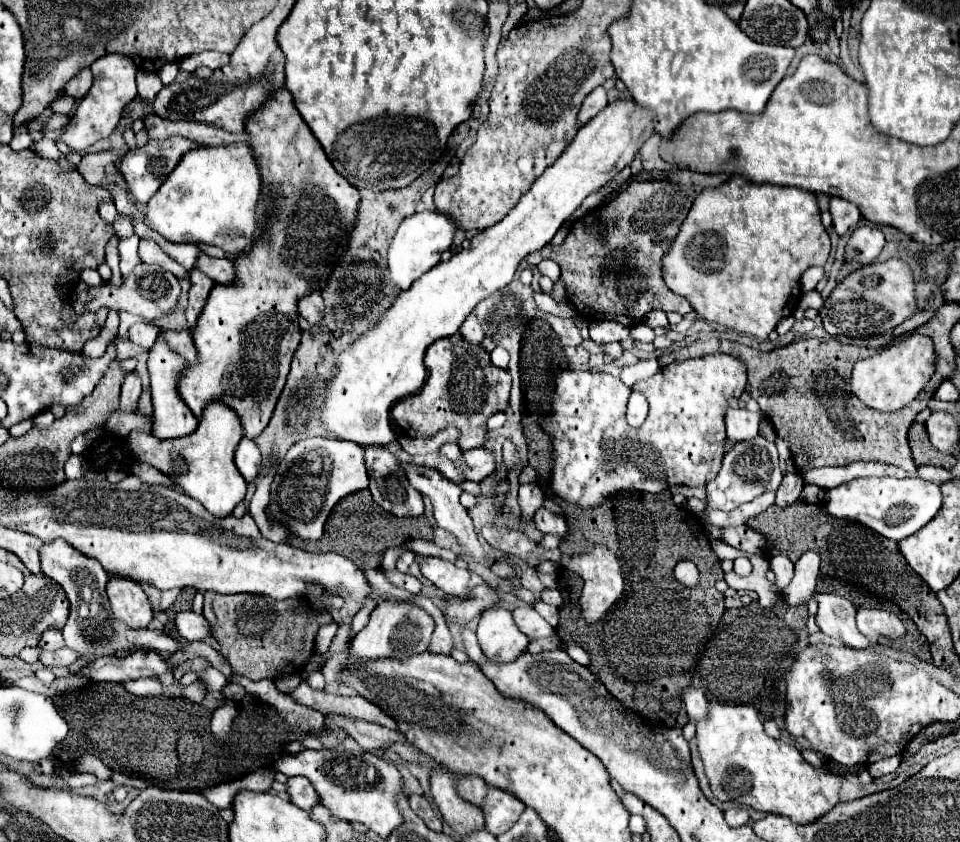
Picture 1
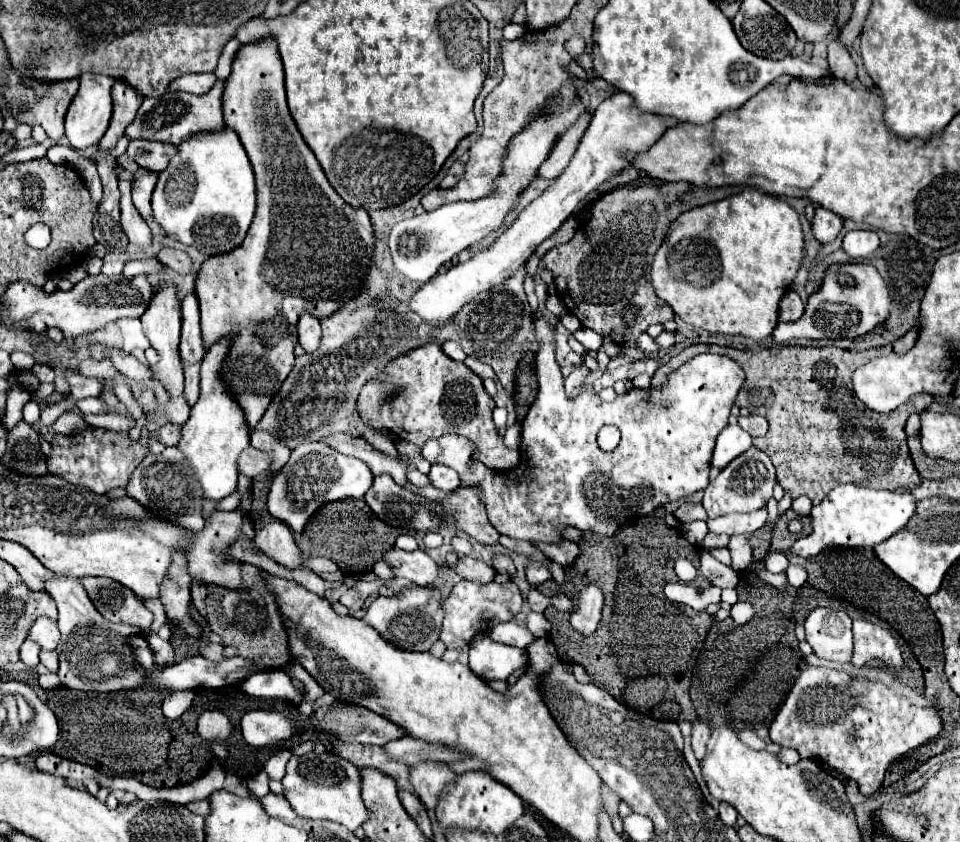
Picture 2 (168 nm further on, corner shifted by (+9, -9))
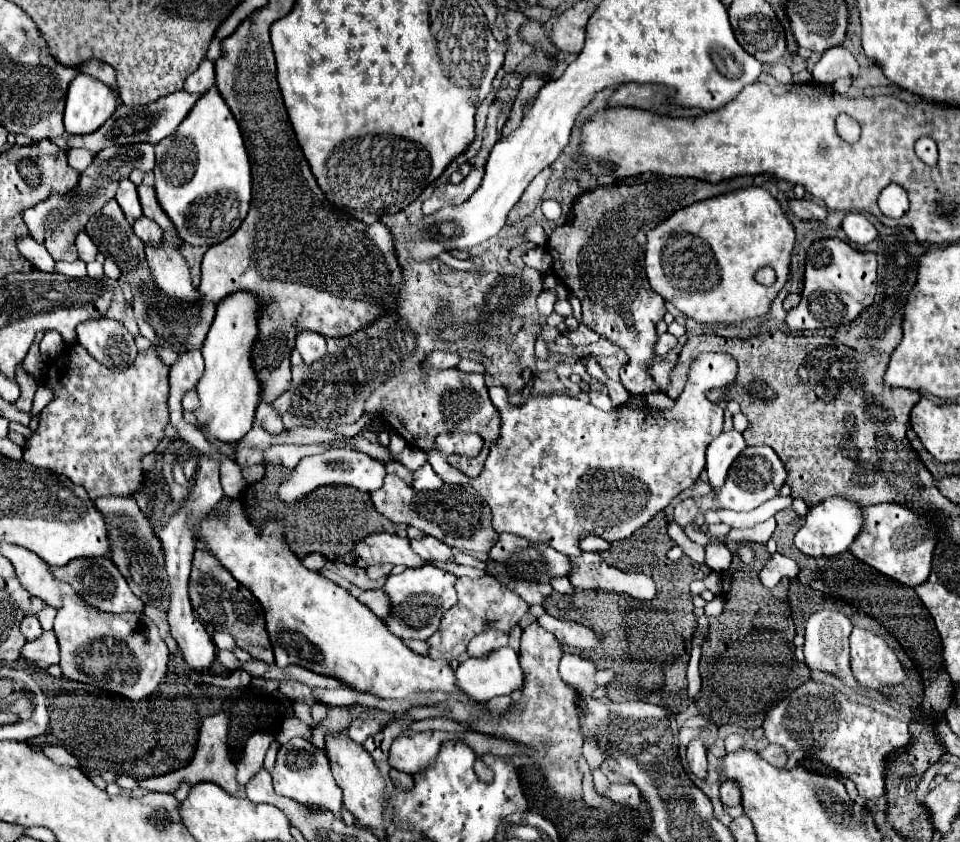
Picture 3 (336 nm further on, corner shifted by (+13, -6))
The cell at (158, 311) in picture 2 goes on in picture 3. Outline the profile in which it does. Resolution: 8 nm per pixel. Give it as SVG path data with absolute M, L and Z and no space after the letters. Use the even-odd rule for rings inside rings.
M161 239L159 245L145 245L145 255L157 287L173 299L199 299L199 291L191 283L189 265L175 245Z

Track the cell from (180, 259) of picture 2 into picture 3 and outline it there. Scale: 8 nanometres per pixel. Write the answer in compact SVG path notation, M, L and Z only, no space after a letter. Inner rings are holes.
M139 217L139 219L135 219L135 223L133 223L133 229L135 229L135 235L143 241L143 243L159 243L161 241L161 237L163 237L163 231L159 231L159 227L157 227L157 223L153 221L153 219L149 219L149 217Z

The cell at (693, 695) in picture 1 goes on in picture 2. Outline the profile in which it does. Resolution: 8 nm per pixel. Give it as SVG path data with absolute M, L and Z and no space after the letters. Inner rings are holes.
M697 718L697 720L693 722L693 732L691 732L693 752L695 752L697 760L701 760L701 758L703 758L703 754L705 754L705 744L707 744L707 738L709 738L709 726L707 726L701 718Z

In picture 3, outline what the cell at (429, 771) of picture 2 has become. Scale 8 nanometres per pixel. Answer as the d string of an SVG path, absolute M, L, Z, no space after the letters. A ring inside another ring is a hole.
M423 731L411 735L399 735L389 753L389 765L405 771L409 775L425 769L437 755L443 739L453 739L455 735L443 731Z

